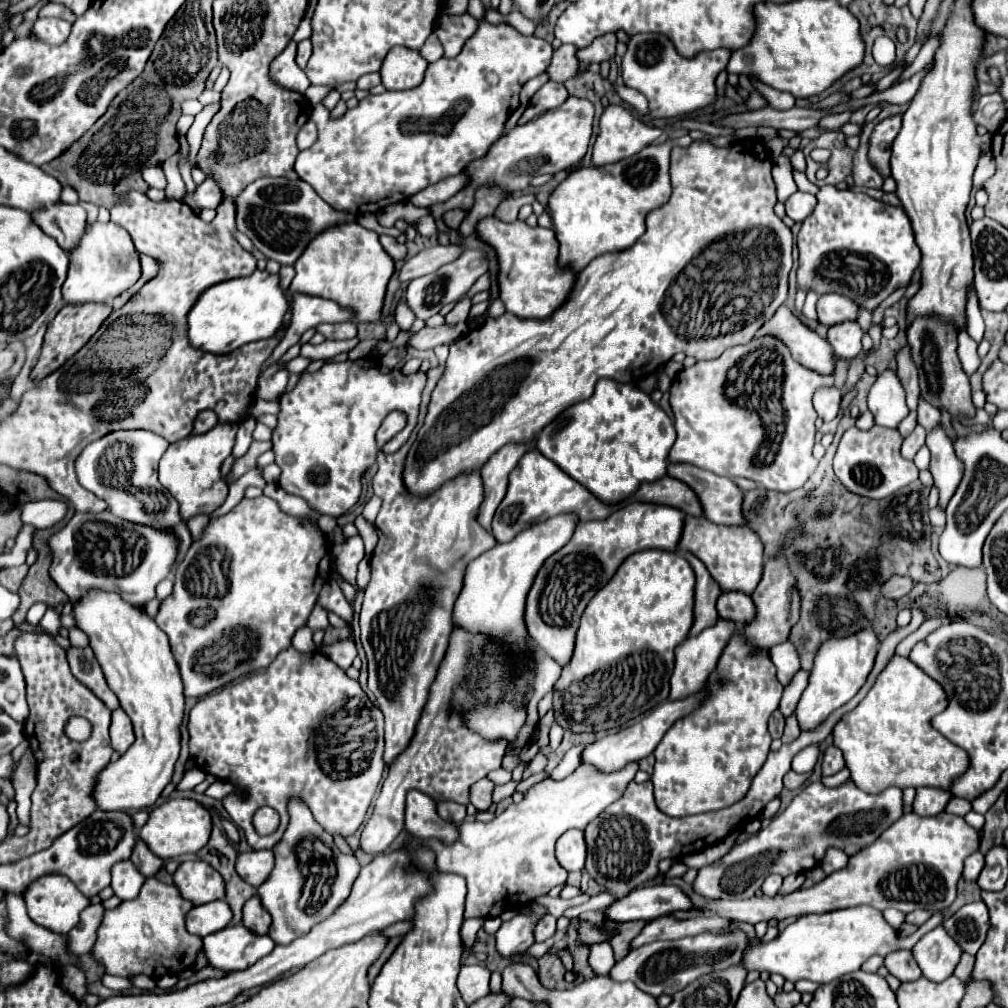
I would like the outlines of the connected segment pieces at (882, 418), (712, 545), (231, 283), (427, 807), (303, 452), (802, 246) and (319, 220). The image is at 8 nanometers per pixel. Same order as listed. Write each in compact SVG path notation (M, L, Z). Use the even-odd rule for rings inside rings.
M894 371L878 375L868 393L868 409L874 415L874 423L880 427L898 427L898 423L908 415L904 391Z
M686 515L682 537L678 543L678 551L682 549L696 555L724 591L742 591L748 595L758 585L758 579L762 579L762 541L758 539L758 535L754 535L754 531L750 531L750 527L716 525L704 517Z
M254 271L246 277L226 279L216 283L200 293L194 307L188 311L188 339L194 349L226 355L234 349L272 337L278 327L282 327L284 313L288 309L288 301L284 291L280 289L278 275L270 275L266 271Z
M408 791L406 795L406 831L422 839L440 839L454 843L458 839L458 825L442 821L436 813L436 803L422 791Z
M370 356L356 359L356 361L352 361L352 359L348 359L348 361L330 361L330 363L324 363L324 365L322 365L318 371L314 371L314 373L308 373L308 371L300 373L300 379L298 379L296 387L294 387L290 393L286 393L286 395L280 397L280 401L278 401L278 403L280 403L280 413L276 415L276 417L278 417L278 425L272 429L272 445L274 445L272 451L274 451L274 455L276 455L276 465L282 469L282 475L280 475L280 479L278 479L278 485L280 485L286 493L298 495L298 497L306 499L308 505L310 505L312 509L316 509L320 515L330 515L330 517L340 517L340 515L344 515L344 513L358 501L358 497L360 497L360 493L362 493L362 475L364 475L364 471L376 461L376 455L378 455L376 431L380 429L384 417L386 417L390 411L402 411L402 413L405 413L407 416L406 427L404 427L394 439L390 439L390 441L384 445L384 453L394 453L394 451L408 439L408 435L412 433L412 429L416 427L416 423L410 423L410 419L416 419L416 417L418 417L418 405L420 405L420 395L422 395L424 383L426 383L426 375L424 375L424 373L402 375L398 369L392 369L390 373L382 373L379 361Z
M822 185L820 191L816 193L816 207L814 211L802 221L802 227L800 227L800 233L796 237L796 247L798 247L798 255L800 255L800 265L798 265L798 285L808 291L810 287L822 295L824 291L834 291L834 293L840 293L840 295L846 295L848 299L854 299L854 303L862 305L864 309L872 311L874 307L878 307L888 295L892 295L898 287L906 287L912 279L912 273L916 271L916 267L920 265L920 249L916 247L914 243L914 237L912 237L912 227L908 225L908 219L906 219L906 213L902 211L902 207L892 207L892 205L886 205L886 203L880 203L864 193L854 193L854 191L840 191L836 189L834 185Z
M256 179L234 199L234 205L236 229L244 233L266 259L278 261L280 265L292 265L294 259L298 259L298 255L302 253L302 247L306 247L306 243L314 239L318 231L324 231L326 227L342 221L356 219L354 215L342 215L328 203L322 203L322 199L318 199L318 193L302 179Z

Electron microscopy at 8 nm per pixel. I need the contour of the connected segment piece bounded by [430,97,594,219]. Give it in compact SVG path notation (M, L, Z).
M568 97L560 109L552 109L524 125L516 125L508 135L500 137L494 143L494 147L490 147L488 155L484 155L482 159L474 161L468 167L468 171L472 175L472 183L464 191L460 191L458 195L454 195L452 199L448 199L444 203L430 207L434 219L440 219L444 215L444 211L454 209L454 207L472 209L474 191L478 189L478 185L482 185L486 181L496 181L504 189L518 193L528 187L528 183L534 175L544 175L544 173L554 175L558 171L570 169L586 155L586 149L588 149L588 143L592 137L592 121L594 121L594 105L588 99Z

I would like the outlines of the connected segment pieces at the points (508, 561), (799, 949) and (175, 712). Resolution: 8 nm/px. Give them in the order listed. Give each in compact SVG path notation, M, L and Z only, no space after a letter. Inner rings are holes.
M554 515L520 531L516 539L508 543L498 543L494 549L476 557L466 569L464 587L454 605L454 623L470 631L484 631L494 639L510 645L514 651L532 649L532 641L528 639L526 627L522 623L526 591L530 589L530 583L534 583L534 575L542 567L544 559L554 555L566 545L566 541L570 541L576 525L578 515Z
M858 905L852 909L838 909L822 915L802 915L794 923L790 923L776 939L770 943L754 943L750 941L746 947L746 959L742 959L742 967L752 971L768 971L768 973L780 973L786 977L786 981L798 981L808 979L814 983L830 983L838 979L840 975L858 971L862 963L872 955L888 955L898 949L912 949L914 943L942 923L942 915L934 913L916 933L902 937L898 935L882 917L878 909Z
M90 589L82 599L72 603L72 607L74 607L76 627L88 635L90 647L104 671L104 677L110 689L120 699L122 709L132 719L134 733L136 733L136 741L130 745L130 749L118 761L108 763L98 773L92 797L100 811L132 811L132 809L152 807L158 801L162 789L172 779L174 763L180 753L180 723L184 717L182 679L178 675L178 665L174 663L170 643L166 639L166 633L158 629L154 619L150 619L142 607L136 609L134 605L126 603L118 593Z

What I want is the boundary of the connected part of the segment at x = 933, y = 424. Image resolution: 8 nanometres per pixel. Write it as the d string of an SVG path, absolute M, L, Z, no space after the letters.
M920 399L920 405L918 405L918 423L926 429L926 433L934 431L940 425L940 411L936 407L930 407L930 403L926 403L924 399Z

